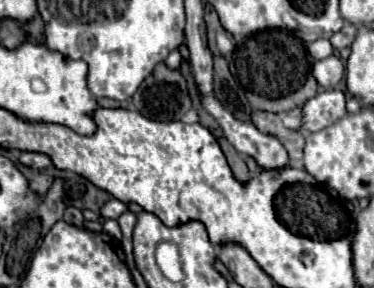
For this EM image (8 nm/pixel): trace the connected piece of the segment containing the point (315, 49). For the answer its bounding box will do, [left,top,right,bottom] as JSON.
[308,39,334,59]

